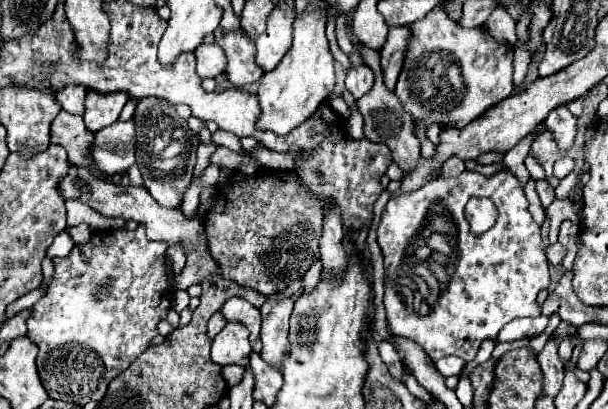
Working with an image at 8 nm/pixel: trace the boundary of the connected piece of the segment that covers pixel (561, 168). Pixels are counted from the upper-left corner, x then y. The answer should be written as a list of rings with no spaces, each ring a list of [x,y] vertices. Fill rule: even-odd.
[[[561,157],[559,161],[555,161],[555,171],[553,171],[553,175],[559,177],[559,179],[563,179],[563,177],[567,177],[573,169],[575,169],[575,161],[573,161],[571,157]]]

